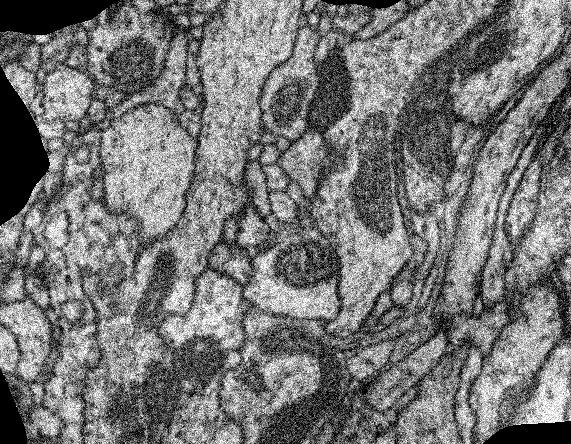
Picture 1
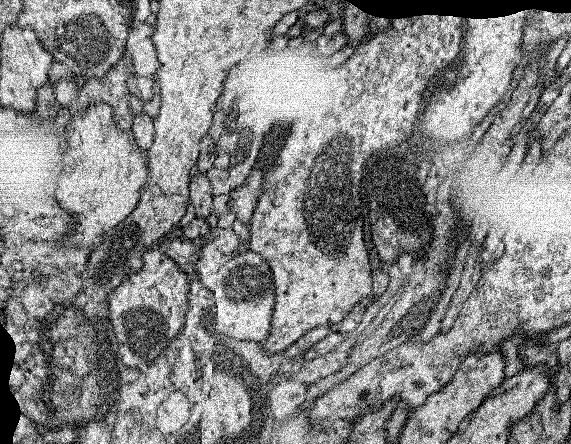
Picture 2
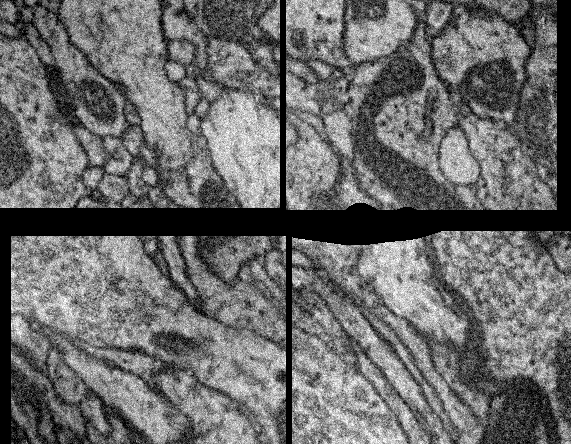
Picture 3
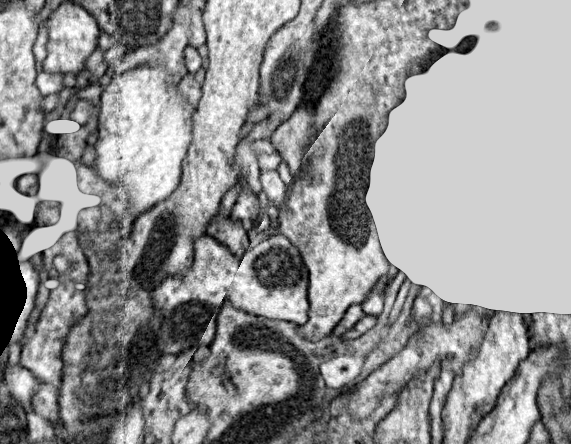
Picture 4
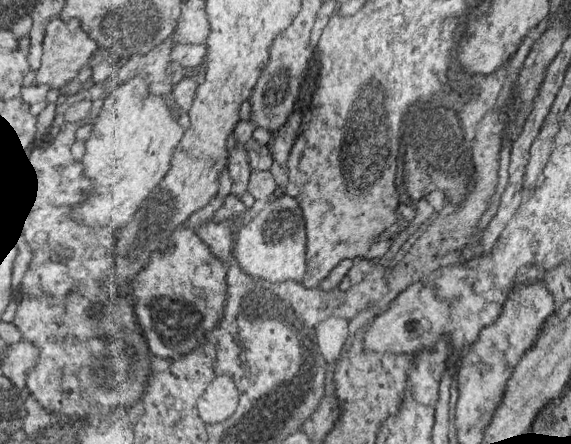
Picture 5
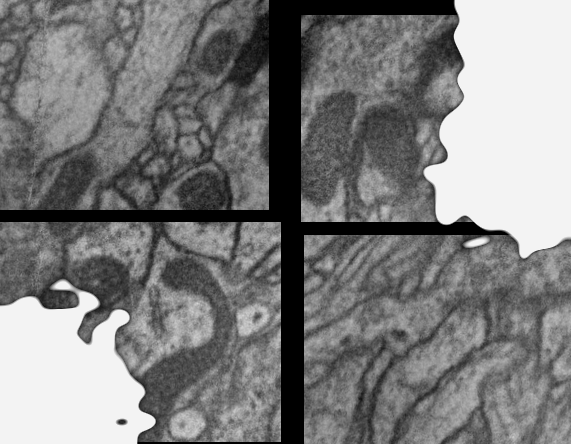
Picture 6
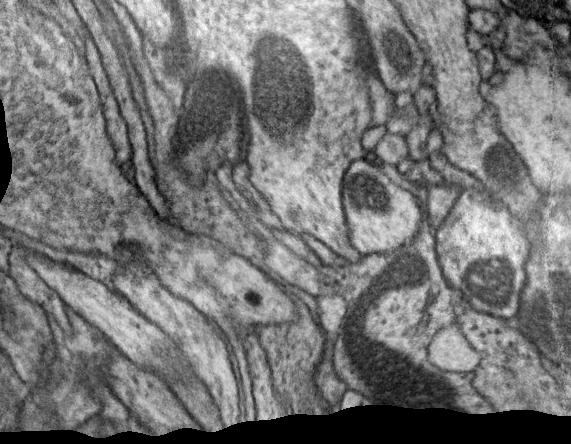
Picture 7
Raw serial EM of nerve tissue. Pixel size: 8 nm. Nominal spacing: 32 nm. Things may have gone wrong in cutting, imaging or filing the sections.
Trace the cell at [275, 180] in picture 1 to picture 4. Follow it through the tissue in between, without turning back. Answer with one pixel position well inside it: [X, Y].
[267, 156]

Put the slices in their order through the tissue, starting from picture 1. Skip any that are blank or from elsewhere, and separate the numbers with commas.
1, 4, 6, 2, 5, 7, 3

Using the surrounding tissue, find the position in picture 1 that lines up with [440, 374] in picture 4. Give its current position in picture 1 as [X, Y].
[468, 361]

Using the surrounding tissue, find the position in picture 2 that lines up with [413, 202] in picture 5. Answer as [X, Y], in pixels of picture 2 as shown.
[386, 269]

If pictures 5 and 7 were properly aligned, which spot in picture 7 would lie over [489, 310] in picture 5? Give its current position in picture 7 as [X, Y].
[175, 282]

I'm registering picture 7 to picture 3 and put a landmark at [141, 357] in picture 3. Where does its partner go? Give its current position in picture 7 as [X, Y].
[103, 263]

